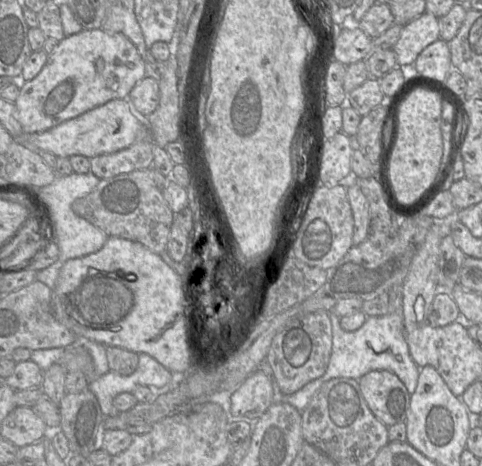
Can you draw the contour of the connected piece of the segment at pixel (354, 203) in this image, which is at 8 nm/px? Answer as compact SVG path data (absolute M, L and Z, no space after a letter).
M356 179L347 181L347 195L354 218L353 245L362 243L370 233L370 205Z

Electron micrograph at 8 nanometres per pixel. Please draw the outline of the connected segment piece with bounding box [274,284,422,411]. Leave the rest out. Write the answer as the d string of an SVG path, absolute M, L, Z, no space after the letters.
M397 284L391 288L395 288L394 311L383 316L367 317L365 323L355 331L343 330L340 325L341 317L334 312L329 312L332 324L332 350L325 373L289 395L283 394L274 381L274 402L288 403L302 411L324 382L341 377L359 380L373 370L388 370L396 374L408 392L412 394L416 389L422 367L419 367L412 359L405 339L402 285Z

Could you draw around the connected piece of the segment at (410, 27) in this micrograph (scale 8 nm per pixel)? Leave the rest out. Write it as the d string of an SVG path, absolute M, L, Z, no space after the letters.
M424 12L405 24L398 41L393 46L397 66L414 64L421 51L439 39L439 19Z

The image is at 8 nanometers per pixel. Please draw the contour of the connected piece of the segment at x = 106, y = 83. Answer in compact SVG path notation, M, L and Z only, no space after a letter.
M102 28L83 29L66 36L48 55L40 73L30 81L21 82L14 102L16 119L26 133L43 132L113 99L127 99L133 87L145 77L145 64L135 45L120 32L107 32Z

